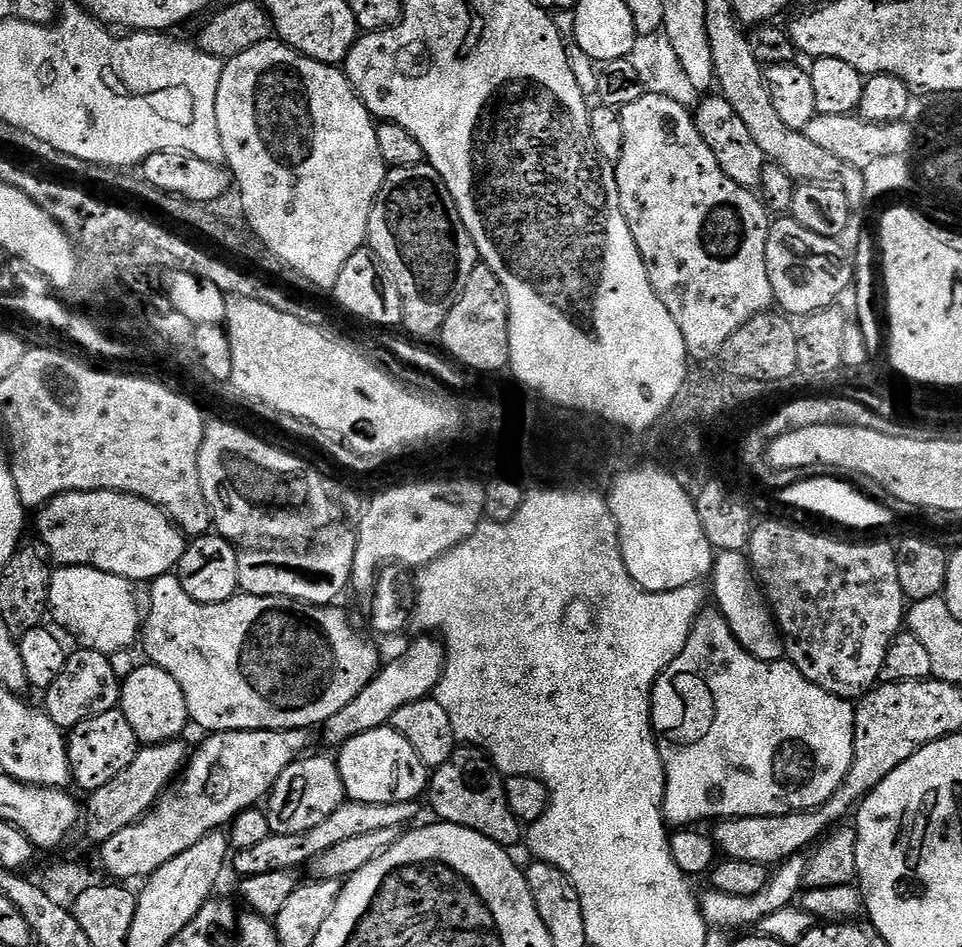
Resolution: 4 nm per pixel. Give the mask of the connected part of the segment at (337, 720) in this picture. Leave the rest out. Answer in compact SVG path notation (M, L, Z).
M420 634L416 641L401 656L385 663L372 681L346 706L346 710L338 710L334 718L323 725L324 740L333 746L344 744L358 734L366 734L366 730L378 730L391 725L394 713L402 710L402 706L410 706L410 702L427 700L435 693L438 682L444 677L446 647L443 639L432 634Z

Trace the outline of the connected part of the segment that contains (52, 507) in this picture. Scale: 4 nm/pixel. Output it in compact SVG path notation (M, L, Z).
M67 492L55 496L39 509L37 516L40 517L36 520L36 532L44 543L43 551L53 561L56 559L57 565L90 566L133 582L151 582L159 576L169 575L180 563L186 547L184 533L164 511L142 498L125 492Z

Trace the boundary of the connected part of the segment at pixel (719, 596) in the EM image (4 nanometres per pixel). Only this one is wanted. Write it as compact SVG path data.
M717 551L710 583L712 583L712 592L716 595L715 607L726 618L734 638L738 638L740 645L759 660L781 659L785 655L782 633L772 618L772 610L764 598L747 555L744 552Z

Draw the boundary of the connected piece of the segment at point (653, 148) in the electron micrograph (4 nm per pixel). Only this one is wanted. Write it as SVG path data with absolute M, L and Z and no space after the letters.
M645 91L642 98L637 98L630 102L625 108L619 109L622 118L622 154L619 160L615 161L616 181L618 182L618 198L622 206L622 214L630 226L630 234L634 234L634 242L638 246L638 254L642 254L646 265L646 274L650 278L650 286L654 294L670 310L670 318L674 318L674 323L678 330L682 330L682 342L686 342L686 350L693 361L708 360L719 357L722 346L730 334L742 330L750 318L758 314L769 311L773 307L772 287L770 286L770 274L766 274L766 238L770 227L770 213L761 197L753 189L738 186L718 166L718 158L710 154L710 146L702 142L702 134L698 134L696 121L693 113L683 104L672 101L662 94L654 94Z

